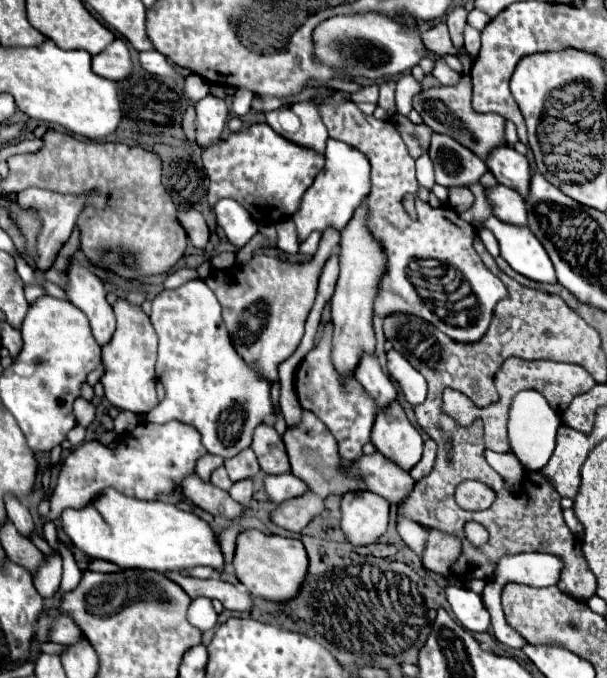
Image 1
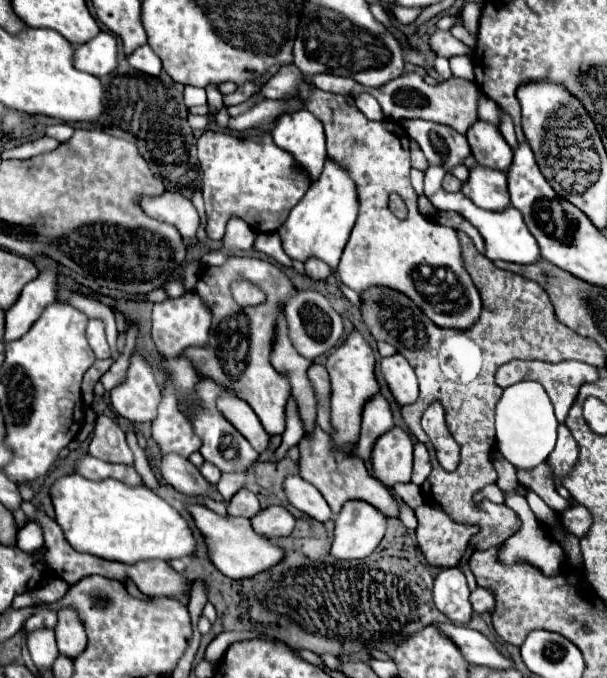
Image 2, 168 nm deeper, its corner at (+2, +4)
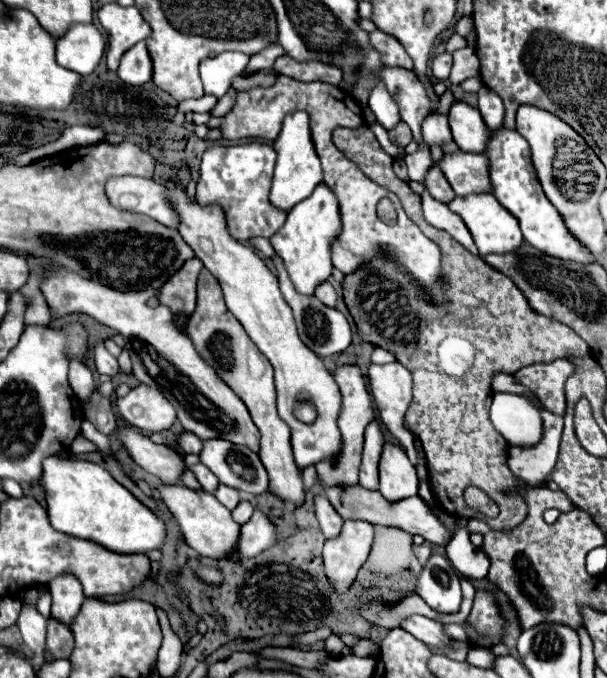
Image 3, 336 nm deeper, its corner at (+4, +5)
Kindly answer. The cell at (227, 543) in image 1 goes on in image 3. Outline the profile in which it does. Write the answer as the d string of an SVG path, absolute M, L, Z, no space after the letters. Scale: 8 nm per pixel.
M240 501L238 507L232 511L232 517L234 517L236 523L246 523L252 517L252 513L254 513L252 503L250 501Z

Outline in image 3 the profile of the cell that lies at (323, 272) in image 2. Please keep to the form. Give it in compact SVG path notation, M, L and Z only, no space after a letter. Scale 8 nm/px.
M324 281L324 283L320 283L320 287L316 287L316 297L318 297L322 303L330 305L330 307L336 305L336 291L334 291L334 287L330 285L330 281Z

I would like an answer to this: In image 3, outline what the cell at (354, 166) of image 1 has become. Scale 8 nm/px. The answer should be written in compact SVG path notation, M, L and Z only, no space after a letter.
M320 183L308 199L300 201L290 209L284 227L270 237L274 251L282 257L288 275L300 293L312 295L314 287L330 277L332 243L338 239L338 233L340 233L340 203L336 195L332 195L332 191L326 187L326 183Z

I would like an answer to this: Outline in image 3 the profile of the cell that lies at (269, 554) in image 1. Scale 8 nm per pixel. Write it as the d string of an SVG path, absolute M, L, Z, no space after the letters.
M162 485L160 487L162 499L170 513L174 515L176 523L180 525L186 543L200 555L208 557L218 563L240 563L240 559L234 559L236 541L240 539L240 523L236 523L230 515L230 509L226 509L212 493L206 491L192 491L184 485Z

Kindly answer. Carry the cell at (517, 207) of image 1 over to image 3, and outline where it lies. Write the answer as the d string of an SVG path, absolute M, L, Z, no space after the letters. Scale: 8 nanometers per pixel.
M464 151L444 155L440 169L456 195L464 197L484 191L488 193L488 159L484 159L484 155Z

